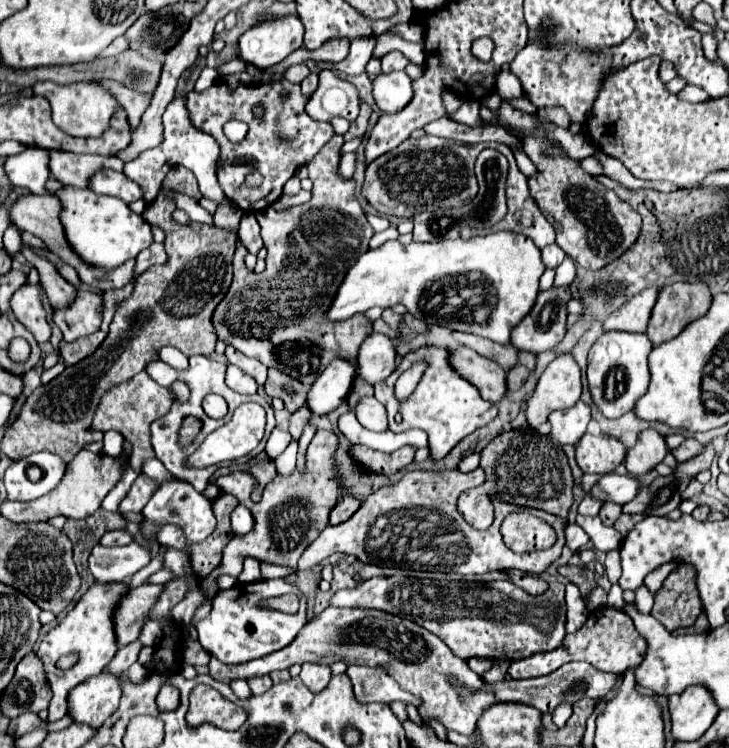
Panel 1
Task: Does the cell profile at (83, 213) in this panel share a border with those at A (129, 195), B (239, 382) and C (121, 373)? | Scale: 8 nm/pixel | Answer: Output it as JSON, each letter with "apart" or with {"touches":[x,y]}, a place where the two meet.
{"A":{"touches":[109,195]},"B":"apart","C":{"touches":[146,220]}}

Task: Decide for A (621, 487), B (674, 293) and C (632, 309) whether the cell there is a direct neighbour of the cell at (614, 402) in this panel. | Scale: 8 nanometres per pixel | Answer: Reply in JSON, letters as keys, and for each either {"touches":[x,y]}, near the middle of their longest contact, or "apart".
{"A":"apart","B":{"touches":[650,339]},"C":{"touches":[626,331]}}

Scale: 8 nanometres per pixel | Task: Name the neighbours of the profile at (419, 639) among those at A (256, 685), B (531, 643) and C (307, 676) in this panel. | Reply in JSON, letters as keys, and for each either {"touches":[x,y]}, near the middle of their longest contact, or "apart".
{"A":{"touches":[257,676]},"B":{"touches":[406,619]},"C":{"touches":[316,663]}}

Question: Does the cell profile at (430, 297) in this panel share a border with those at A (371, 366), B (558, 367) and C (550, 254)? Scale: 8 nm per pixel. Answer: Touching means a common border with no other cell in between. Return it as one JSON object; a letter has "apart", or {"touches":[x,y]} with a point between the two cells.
{"A":"apart","B":"apart","C":{"touches":[542,258]}}

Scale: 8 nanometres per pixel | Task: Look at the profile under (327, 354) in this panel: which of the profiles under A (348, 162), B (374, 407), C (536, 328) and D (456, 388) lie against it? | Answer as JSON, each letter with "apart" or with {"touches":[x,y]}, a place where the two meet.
{"A":{"touches":[339,172]},"B":"apart","C":"apart","D":"apart"}

